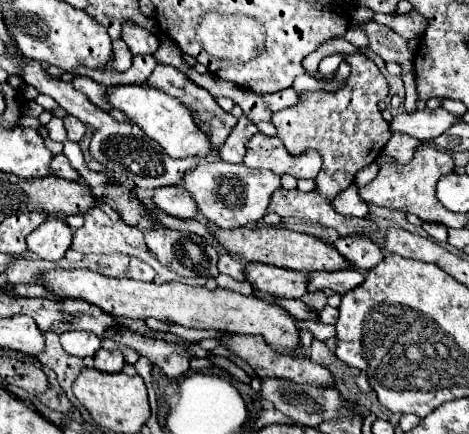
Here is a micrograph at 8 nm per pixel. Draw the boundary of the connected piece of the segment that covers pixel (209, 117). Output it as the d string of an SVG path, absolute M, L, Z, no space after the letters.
M158 62L156 68L154 68L154 72L152 72L152 76L146 80L146 84L152 86L152 88L158 88L158 90L164 90L166 94L172 94L172 96L178 98L184 106L188 106L188 110L192 110L192 116L196 116L196 124L200 126L200 130L204 130L204 134L208 134L208 138L210 138L210 142L212 142L214 148L223 146L227 137L236 126L236 122L238 122L230 112L224 112L224 110L216 104L214 96L212 96L208 90L196 86L184 72L180 72L178 68L170 66L170 64Z

